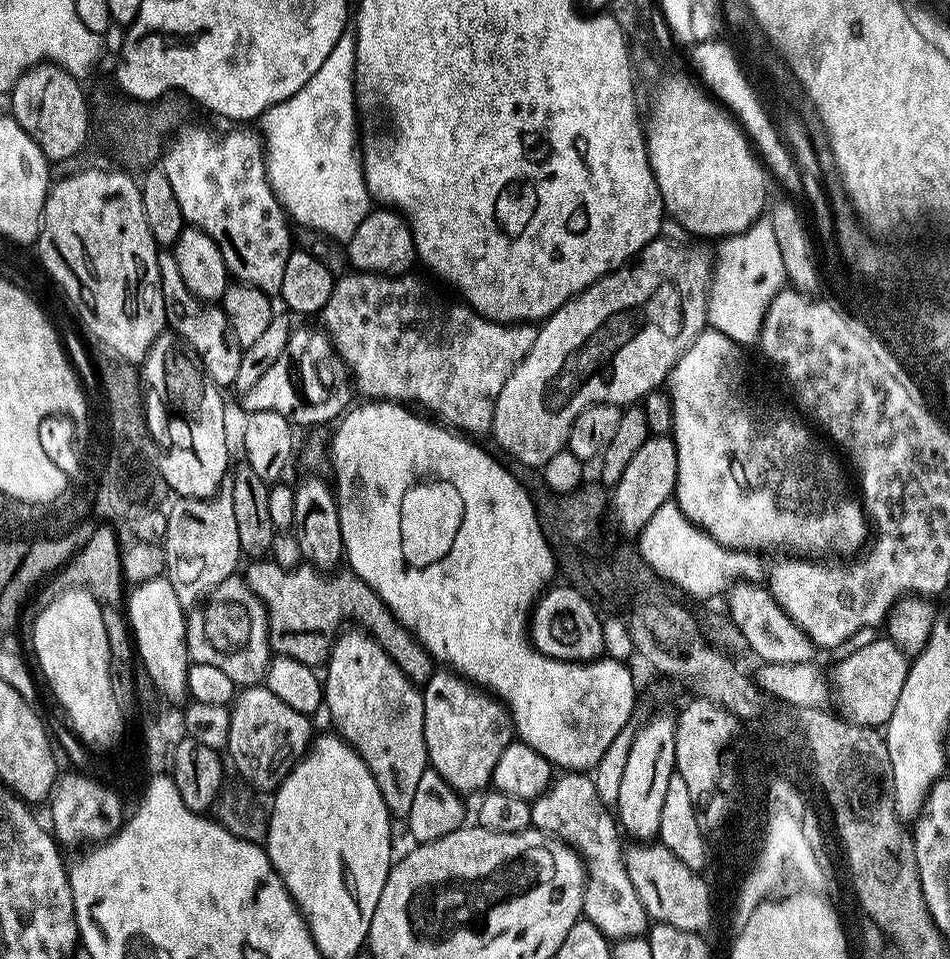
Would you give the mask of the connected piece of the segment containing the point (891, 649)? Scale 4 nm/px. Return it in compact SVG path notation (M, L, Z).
M890 638L883 639L872 640L854 649L833 666L832 676L830 672L830 688L834 693L834 704L835 700L837 704L835 707L851 724L879 729L887 725L890 714L894 714L894 706L898 706L898 694L902 694L902 682L906 682L910 656Z

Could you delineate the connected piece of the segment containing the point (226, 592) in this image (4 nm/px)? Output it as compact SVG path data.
M234 575L220 583L199 609L189 615L185 624L188 655L193 663L217 667L238 686L263 681L272 657L268 641L268 612L243 577Z

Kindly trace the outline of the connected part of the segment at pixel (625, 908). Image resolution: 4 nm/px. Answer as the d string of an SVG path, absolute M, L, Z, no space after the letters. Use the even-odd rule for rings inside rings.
M565 771L557 775L542 795L531 801L532 827L539 832L550 834L556 840L570 848L575 848L584 862L584 910L583 919L589 920L609 941L630 940L640 938L650 927L650 917L642 906L642 898L638 898L638 890L634 890L634 882L630 882L630 874L626 874L624 865L624 848L620 844L621 829L615 815L598 798L598 790L594 786L591 775L582 772Z

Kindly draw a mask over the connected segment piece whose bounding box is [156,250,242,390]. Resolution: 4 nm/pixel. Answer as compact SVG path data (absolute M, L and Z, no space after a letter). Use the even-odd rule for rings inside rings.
M160 250L157 251L156 257L162 286L162 302L166 306L167 327L191 349L200 367L215 382L217 388L231 389L238 378L242 349L240 343L233 340L229 333L228 319L223 307L216 302L199 300L186 286L186 282L182 282L182 273L178 270L175 251Z

